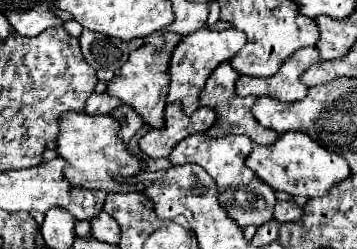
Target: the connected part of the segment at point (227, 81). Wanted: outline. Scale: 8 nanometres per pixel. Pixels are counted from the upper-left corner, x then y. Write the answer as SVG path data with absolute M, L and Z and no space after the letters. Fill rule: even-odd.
M228 62L220 64L216 70L212 70L212 74L208 76L208 82L204 86L204 90L200 92L200 106L208 106L216 112L216 124L206 132L206 134L218 134L216 130L224 130L224 132L230 132L230 134L244 134L248 138L252 138L252 142L256 144L274 144L278 140L278 134L274 130L266 130L262 128L256 118L252 116L252 112L248 110L252 106L252 102L256 98L234 98L234 82L240 74L236 70L232 70L232 66ZM212 82L212 84L210 84Z

